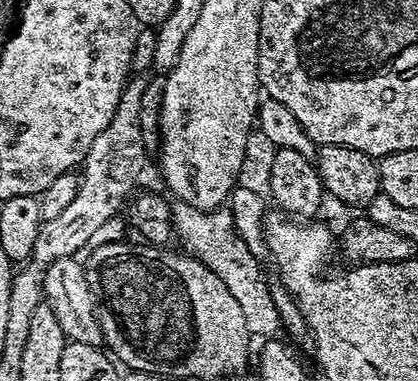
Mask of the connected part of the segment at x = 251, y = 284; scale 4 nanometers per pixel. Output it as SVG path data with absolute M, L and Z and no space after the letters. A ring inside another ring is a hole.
M178 202L172 208L172 224L177 239L178 236L182 239L181 247L204 267L210 268L212 274L216 274L216 278L228 286L232 298L240 302L244 326L248 326L251 337L277 337L283 327L281 314L277 312L276 303L272 300L271 281L266 280L263 261L253 257L248 246L241 240L233 222L233 214L229 210L203 210Z

